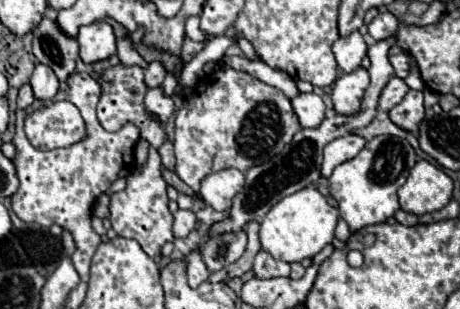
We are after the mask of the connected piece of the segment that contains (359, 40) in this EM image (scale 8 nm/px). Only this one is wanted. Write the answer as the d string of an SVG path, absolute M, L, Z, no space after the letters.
M354 31L350 33L348 37L340 37L336 43L334 43L334 55L336 55L336 61L338 61L338 67L346 73L354 71L360 67L360 61L364 59L366 55L366 43L364 43L364 37Z

